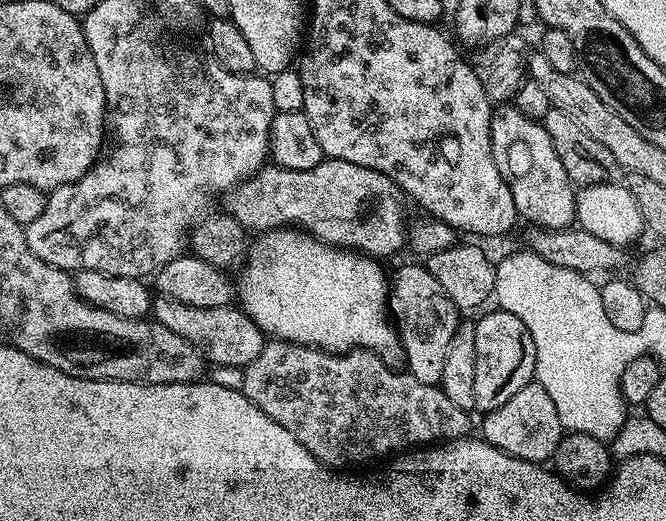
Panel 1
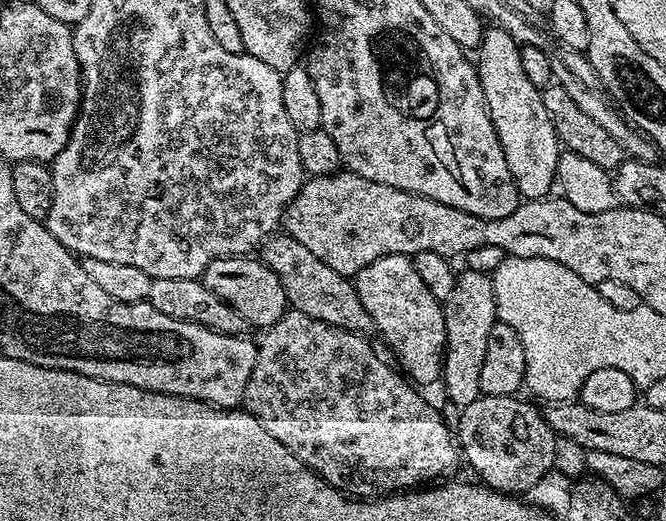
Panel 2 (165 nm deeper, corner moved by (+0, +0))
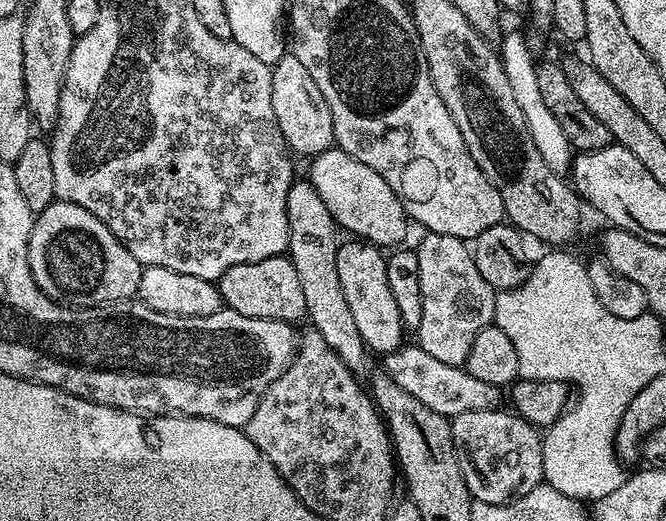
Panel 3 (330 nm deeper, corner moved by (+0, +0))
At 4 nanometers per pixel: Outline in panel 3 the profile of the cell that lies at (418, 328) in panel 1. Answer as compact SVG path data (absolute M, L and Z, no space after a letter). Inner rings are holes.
M348 238L348 241L343 241L338 250L338 282L342 282L342 294L346 294L346 303L350 306L350 314L354 314L354 323L358 326L358 334L362 334L365 347L373 353L380 352L379 354L387 354L402 347L406 340L406 329L402 314L398 314L398 302L394 302L394 294L390 290L385 253L366 240Z

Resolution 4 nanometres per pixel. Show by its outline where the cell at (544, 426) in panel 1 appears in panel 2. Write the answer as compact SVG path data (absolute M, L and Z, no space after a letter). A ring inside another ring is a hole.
M520 394L475 396L454 416L459 455L479 479L513 490L532 485L550 468L554 447L552 428L538 411L533 401Z

